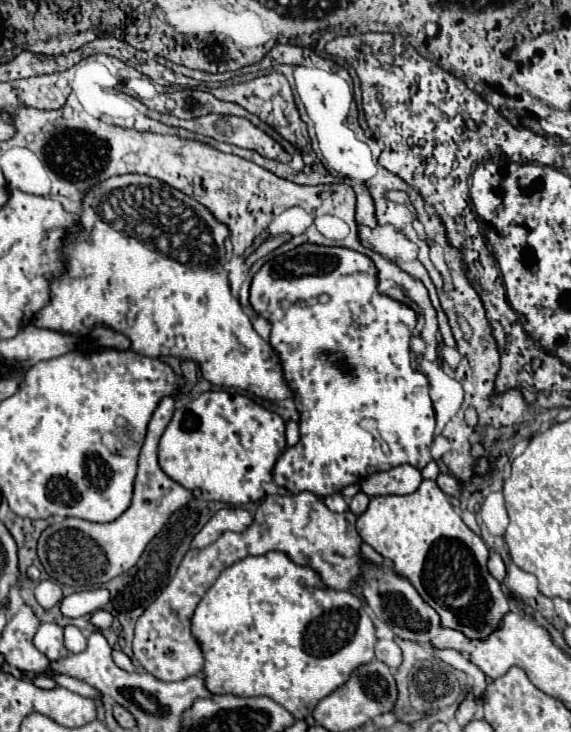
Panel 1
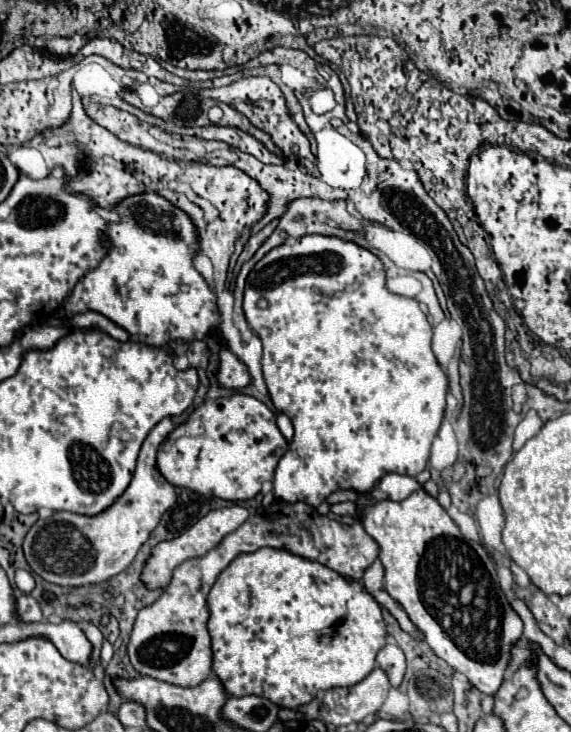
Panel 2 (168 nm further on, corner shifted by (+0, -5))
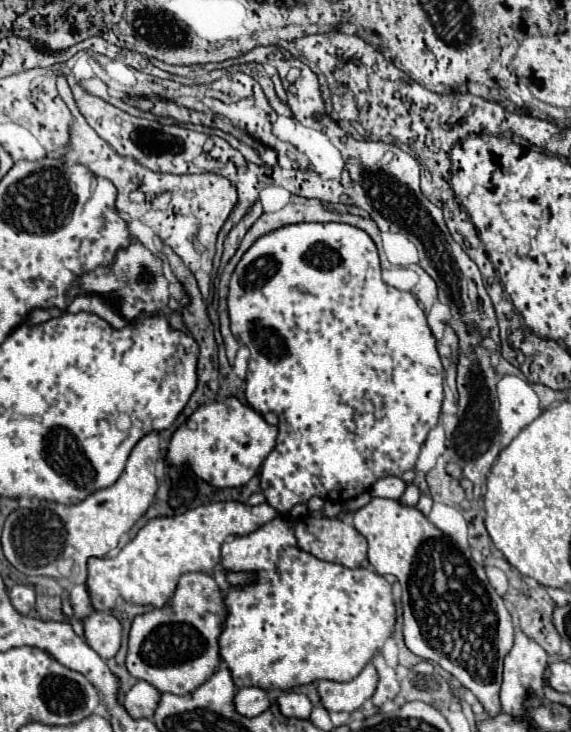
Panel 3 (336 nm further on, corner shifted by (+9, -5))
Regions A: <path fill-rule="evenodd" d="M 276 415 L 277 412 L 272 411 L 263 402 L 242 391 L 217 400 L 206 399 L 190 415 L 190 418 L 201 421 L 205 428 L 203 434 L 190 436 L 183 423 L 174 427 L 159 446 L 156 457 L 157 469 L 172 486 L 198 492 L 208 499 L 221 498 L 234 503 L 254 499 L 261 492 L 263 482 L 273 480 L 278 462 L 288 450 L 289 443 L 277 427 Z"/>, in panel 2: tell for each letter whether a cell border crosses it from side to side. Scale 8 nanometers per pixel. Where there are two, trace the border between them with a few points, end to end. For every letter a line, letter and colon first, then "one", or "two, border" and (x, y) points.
A: one

